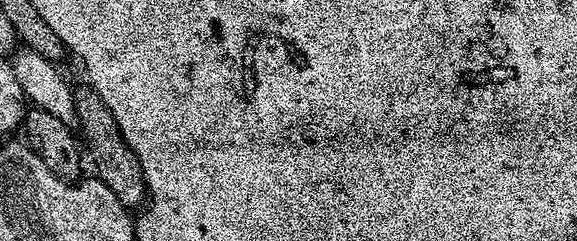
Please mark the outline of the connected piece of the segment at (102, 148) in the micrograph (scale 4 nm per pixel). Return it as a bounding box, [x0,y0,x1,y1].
[73,85,147,209]

